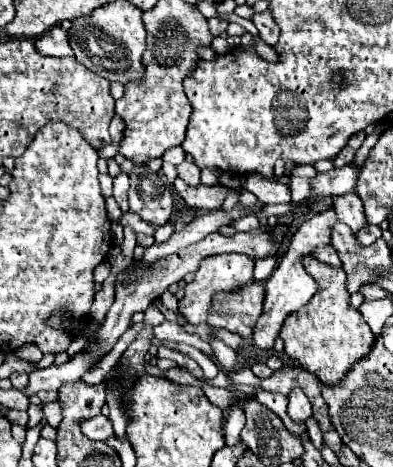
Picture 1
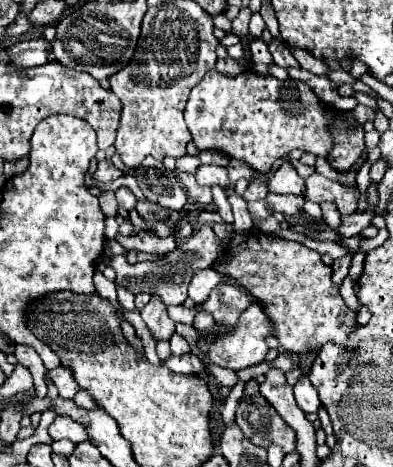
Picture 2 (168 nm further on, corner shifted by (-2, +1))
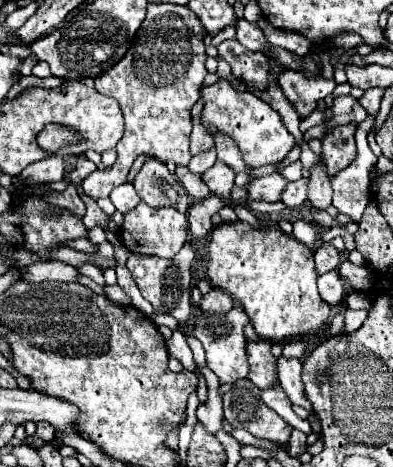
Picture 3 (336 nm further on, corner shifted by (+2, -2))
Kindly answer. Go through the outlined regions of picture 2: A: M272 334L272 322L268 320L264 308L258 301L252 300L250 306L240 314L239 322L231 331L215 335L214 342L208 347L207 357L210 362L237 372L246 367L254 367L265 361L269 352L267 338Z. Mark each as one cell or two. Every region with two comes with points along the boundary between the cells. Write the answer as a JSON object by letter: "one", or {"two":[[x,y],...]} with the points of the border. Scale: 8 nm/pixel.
{"A":"one"}

